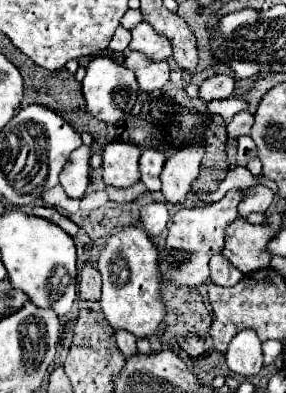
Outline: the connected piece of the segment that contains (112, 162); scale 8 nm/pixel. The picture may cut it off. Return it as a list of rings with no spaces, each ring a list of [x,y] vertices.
[[[108,143],[102,151],[102,177],[106,185],[126,189],[138,183],[138,159],[142,149],[132,143]]]

